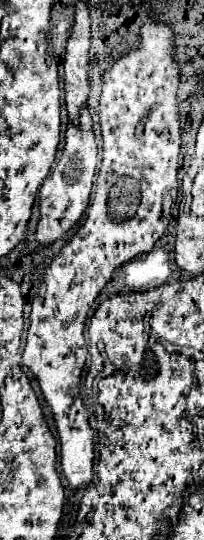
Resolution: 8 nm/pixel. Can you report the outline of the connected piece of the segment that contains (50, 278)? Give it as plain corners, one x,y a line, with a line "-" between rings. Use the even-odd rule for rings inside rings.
150,19
144,21
144,27
142,27
142,43
138,49
130,51
126,57
118,59
114,63
114,67
104,75
104,85
102,85
102,95
100,95
100,127
102,127
102,161
100,161
100,171
98,171
98,179
96,179
96,193
94,193
94,199
92,199
92,205
88,207
88,217
86,217
86,223
78,229
78,233
66,243
66,247
60,251
60,255
48,265
46,269
46,275
44,275
44,281
32,301
32,313
30,313
30,329
28,329
28,335
26,335
26,347
24,347
24,353
22,353
22,363
34,373
34,377
38,379
40,383
40,389
44,393
44,399
46,403
50,405
52,413
54,413
54,419
56,419
56,429
58,429
58,435
60,435
60,443
62,443
62,473
64,477
68,479
70,487
78,489
82,485
86,485
86,481
92,479
92,459
94,459
94,451
92,451
92,429
88,425
88,413
86,409
82,407
82,401
80,401
80,375
82,375
82,369
86,365
86,357
88,357
88,347
86,347
86,341
84,341
84,328
86,323
86,317
92,309
92,303
94,299
98,297
98,293
104,289
104,285
110,281
112,273
126,261
142,255
142,253
150,253
154,243
164,235
164,231
168,229
170,225
170,217
172,217
172,205
176,201
176,189
178,189
178,153
180,153
180,121
178,121
178,105
176,105
176,89
178,89
178,65
174,65
174,57
172,57
172,33
166,25
156,25
152,23
-
60,259
68,261
66,267
70,267
70,271
64,271
60,267

